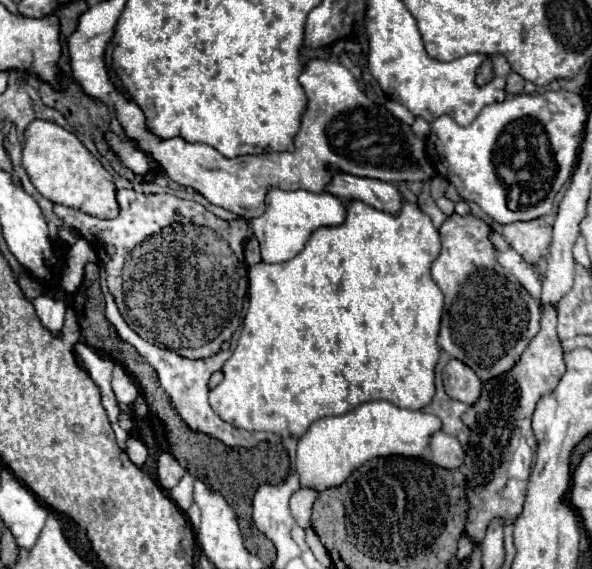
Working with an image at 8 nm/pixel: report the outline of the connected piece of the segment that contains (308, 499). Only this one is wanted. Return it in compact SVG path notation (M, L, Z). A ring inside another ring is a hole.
M302 488L302 490L298 490L298 492L290 498L290 508L292 508L294 520L296 520L302 528L308 528L308 526L310 526L310 514L312 514L312 504L314 504L316 496L318 496L318 492L308 490L308 488Z

